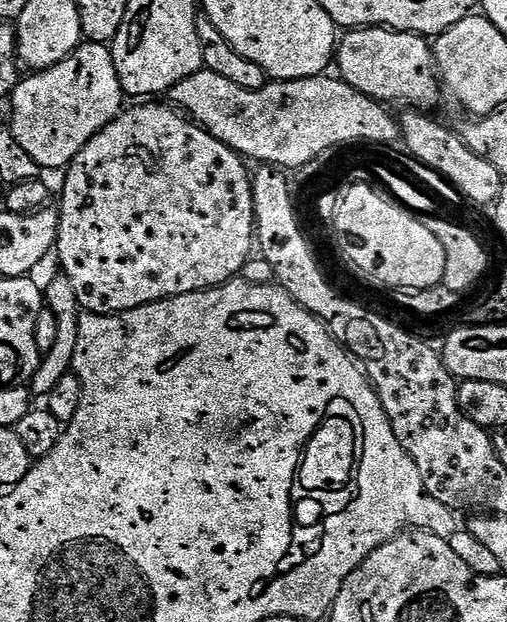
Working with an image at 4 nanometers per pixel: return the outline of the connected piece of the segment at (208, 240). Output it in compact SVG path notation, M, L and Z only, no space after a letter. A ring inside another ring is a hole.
M142 101L139 107L123 110L121 115L100 129L80 153L65 168L66 180L62 183L62 207L58 211L58 241L56 256L62 262L61 270L72 281L76 289L79 308L83 312L94 311L97 315L115 315L121 311L131 311L140 305L170 299L174 295L190 295L193 291L208 291L211 287L221 287L223 283L241 276L242 266L250 259L250 250L256 247L254 230L254 190L250 184L252 175L243 156L233 151L224 141L209 135L193 119L179 108L166 101Z

